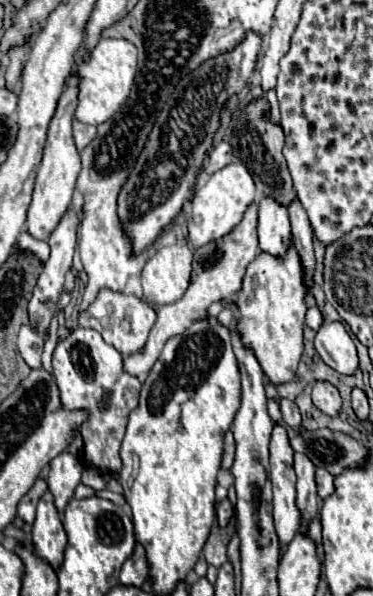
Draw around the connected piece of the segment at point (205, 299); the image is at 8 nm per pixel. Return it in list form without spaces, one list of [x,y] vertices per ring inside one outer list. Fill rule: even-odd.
[[[250,203],[250,207],[244,213],[244,219],[222,239],[212,241],[200,249],[194,251],[194,263],[192,263],[192,279],[190,279],[190,287],[186,291],[186,295],[182,299],[178,299],[176,303],[170,305],[162,305],[158,307],[158,319],[150,331],[150,339],[146,343],[146,351],[140,351],[138,355],[130,355],[124,359],[124,367],[126,371],[130,371],[130,375],[144,375],[150,371],[150,367],[154,365],[154,361],[158,359],[164,343],[174,337],[180,335],[182,331],[186,331],[186,327],[190,327],[192,321],[206,317],[206,309],[208,305],[212,305],[214,301],[224,301],[230,299],[234,293],[240,291],[242,287],[242,277],[246,273],[248,263],[252,263],[256,259],[256,255],[260,253],[258,249],[258,235],[256,235],[256,225],[258,225],[258,205]]]

